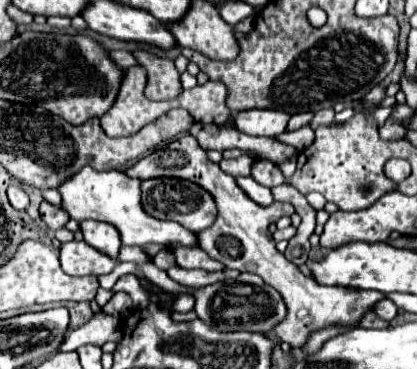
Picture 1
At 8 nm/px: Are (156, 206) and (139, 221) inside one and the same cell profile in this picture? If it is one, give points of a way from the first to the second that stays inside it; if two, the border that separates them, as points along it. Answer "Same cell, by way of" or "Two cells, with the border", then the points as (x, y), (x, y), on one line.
Two cells, with the border (142, 181), (141, 202), (147, 214), (159, 220), (172, 220), (182, 224), (187, 230), (197, 233)

